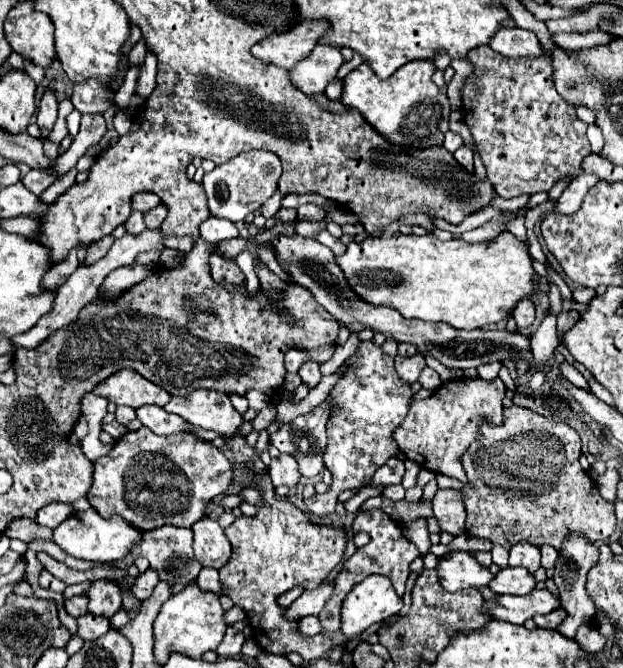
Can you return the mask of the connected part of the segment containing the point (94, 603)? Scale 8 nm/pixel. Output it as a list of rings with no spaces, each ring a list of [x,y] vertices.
[[[94,581],[94,585],[86,591],[90,603],[88,603],[88,611],[100,617],[110,619],[116,611],[120,611],[122,607],[122,597],[120,597],[120,587],[116,583],[110,581]]]

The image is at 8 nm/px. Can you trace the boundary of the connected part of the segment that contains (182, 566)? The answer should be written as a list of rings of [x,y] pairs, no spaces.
[[[174,525],[158,527],[154,531],[142,531],[142,539],[130,549],[130,555],[134,559],[146,557],[150,561],[150,567],[160,575],[160,579],[170,581],[172,585],[192,583],[202,569],[202,565],[194,559],[194,553],[192,553],[192,529],[174,527]]]

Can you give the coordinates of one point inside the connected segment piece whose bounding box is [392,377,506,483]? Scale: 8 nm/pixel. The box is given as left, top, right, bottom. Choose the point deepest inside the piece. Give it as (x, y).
(436, 431)

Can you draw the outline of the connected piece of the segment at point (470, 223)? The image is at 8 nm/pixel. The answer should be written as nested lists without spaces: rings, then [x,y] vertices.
[[[488,206],[476,213],[473,213],[472,215],[469,215],[459,225],[452,225],[439,218],[432,218],[432,220],[435,226],[440,228],[441,230],[449,231],[452,234],[462,234],[466,231],[479,227],[480,225],[489,221],[494,216],[498,216],[501,214],[503,214],[503,211]]]

